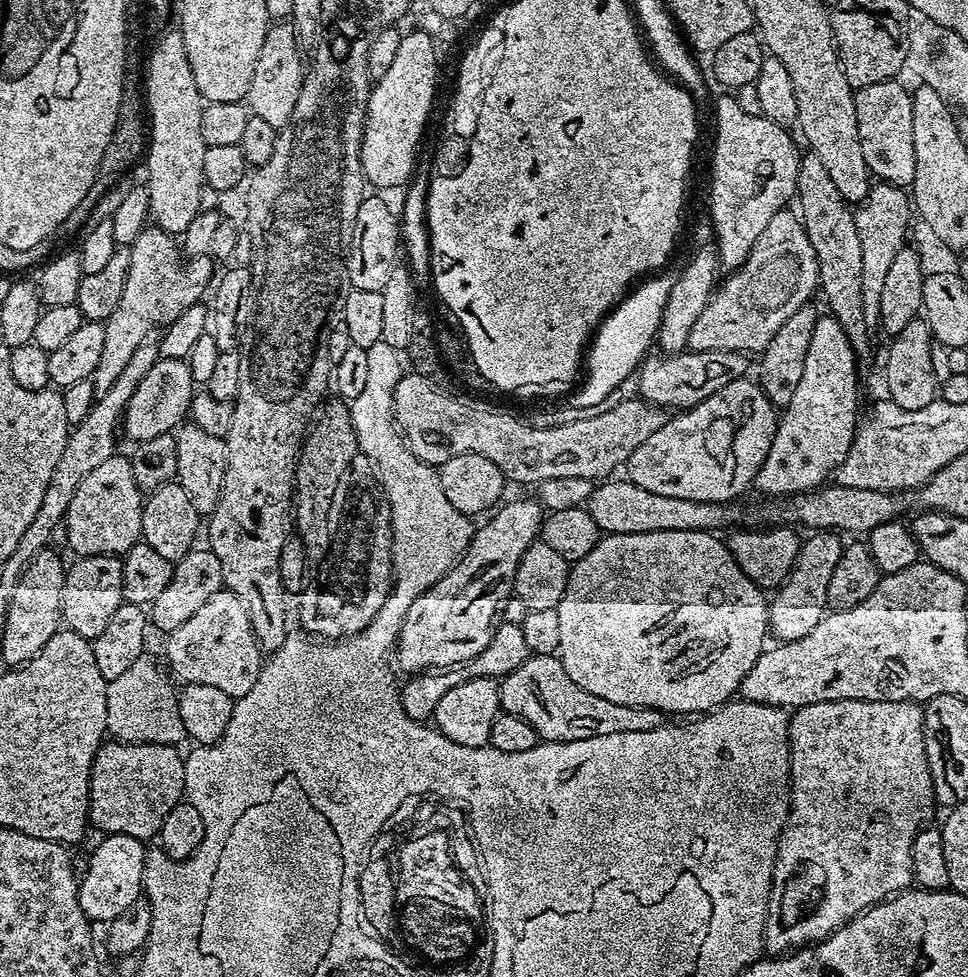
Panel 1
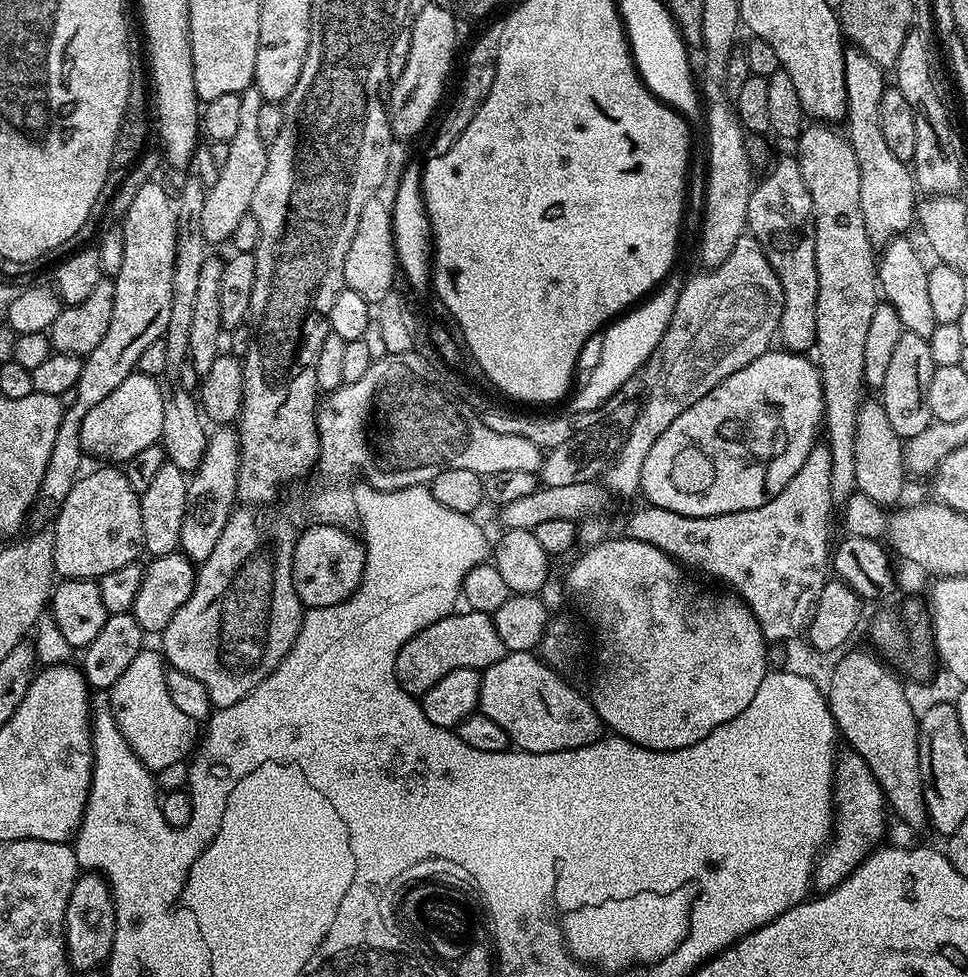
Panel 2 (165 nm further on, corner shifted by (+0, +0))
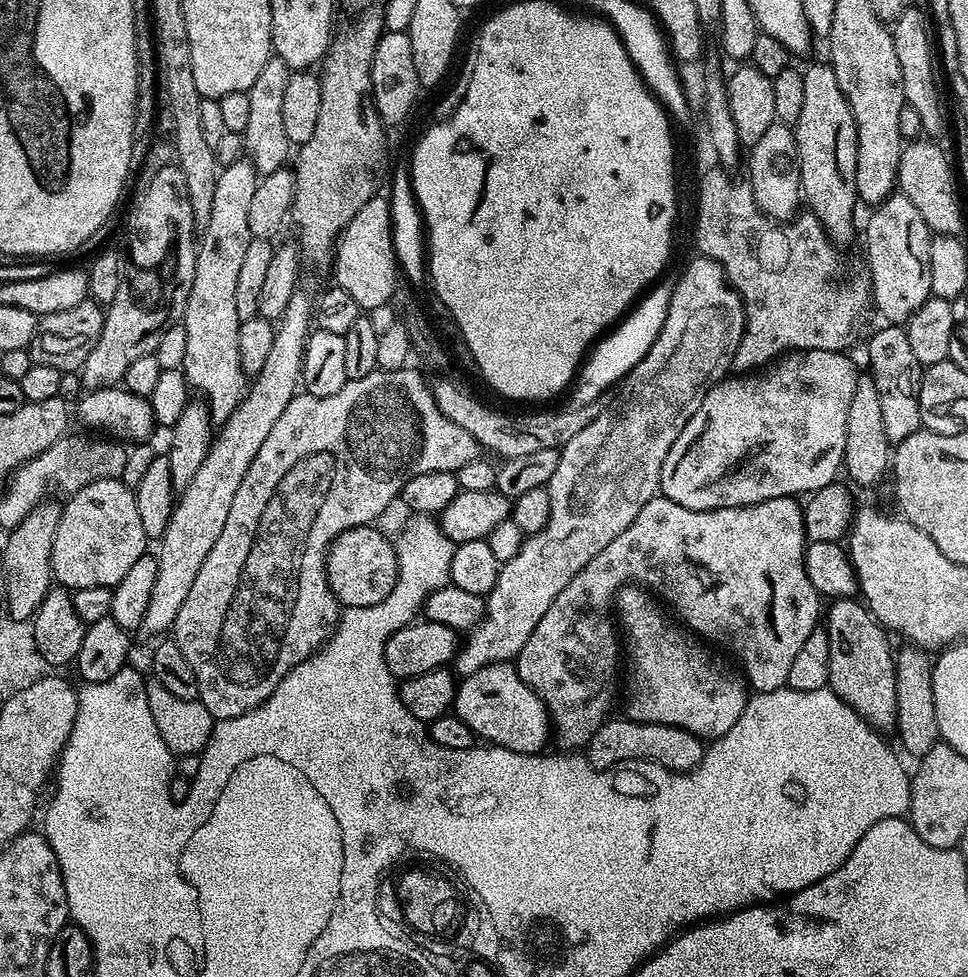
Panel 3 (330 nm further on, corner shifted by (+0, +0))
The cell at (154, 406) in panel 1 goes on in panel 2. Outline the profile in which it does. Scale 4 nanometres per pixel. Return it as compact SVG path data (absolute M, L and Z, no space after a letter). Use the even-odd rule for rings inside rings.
M139 372L132 373L124 379L107 398L102 398L90 413L86 414L82 422L82 431L79 435L85 455L102 458L104 462L123 464L134 457L146 447L159 443L162 428L162 406L165 393L158 386L159 381L153 377Z

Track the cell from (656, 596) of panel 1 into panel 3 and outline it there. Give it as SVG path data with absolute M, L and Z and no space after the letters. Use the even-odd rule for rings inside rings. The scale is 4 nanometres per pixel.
M625 586L616 593L614 597L614 612L620 615L620 624L624 627L624 636L628 639L628 648L626 644L626 660L628 656L628 701L625 702L624 708L627 719L638 723L662 723L666 726L678 727L690 734L697 736L704 742L711 742L718 739L722 734L726 734L726 730L730 730L730 726L734 726L734 722L738 722L738 718L742 714L742 710L748 704L750 695L749 689L746 687L745 681L739 675L736 676L715 656L717 653L699 636L693 634L683 623L677 622L675 619L668 620L669 613L665 611L659 603L654 599L651 591L645 590L640 586Z

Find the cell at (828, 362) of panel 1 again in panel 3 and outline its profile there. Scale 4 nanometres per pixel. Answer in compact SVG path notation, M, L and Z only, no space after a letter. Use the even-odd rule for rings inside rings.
M657 494L653 500L646 502L646 506L642 506L642 510L638 510L638 518L634 518L634 522L630 522L630 526L626 526L626 530L622 530L622 534L618 534L618 538L614 538L614 542L610 542L610 546L606 546L606 550L602 550L590 562L586 562L586 566L582 566L582 570L578 570L578 574L574 574L570 586L566 586L566 590L562 590L562 594L558 594L558 598L554 598L554 602L550 602L550 610L546 610L546 614L542 614L542 622L538 622L538 626L534 626L534 634L530 634L526 646L522 646L522 650L516 655L514 663L518 678L522 682L526 682L526 686L530 686L530 690L534 690L534 694L538 694L538 698L546 706L548 719L555 728L554 740L564 747L561 749L583 749L591 742L595 732L613 715L612 699L616 696L616 659L619 656L621 659L622 648L621 645L620 648L616 645L616 636L612 633L608 612L610 616L610 601L625 586L637 584L651 590L657 597L664 596L663 603L672 604L671 611L673 613L676 611L675 615L701 640L717 649L728 647L736 655L737 662L744 667L743 679L753 693L773 692L785 687L788 683L790 666L794 666L794 658L798 654L798 650L802 650L806 638L810 638L810 634L817 631L816 619L819 616L821 619L822 616L822 604L820 608L822 597L814 590L814 586L806 574L805 547L804 509L801 501L795 496L770 498L757 504L743 504L740 508L711 508L705 512L678 506L678 502L670 502L670 498L666 498L663 494Z

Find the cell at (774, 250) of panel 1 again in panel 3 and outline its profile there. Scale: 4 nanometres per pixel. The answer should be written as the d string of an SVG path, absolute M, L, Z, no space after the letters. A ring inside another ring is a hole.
M701 255L695 259L685 266L680 281L677 279L673 283L666 322L662 322L662 330L658 338L654 338L654 346L650 346L646 358L642 358L642 362L638 362L638 366L624 377L616 401L613 399L608 409L594 418L586 430L574 434L574 438L559 449L556 469L546 485L550 494L550 518L542 530L525 539L514 558L501 563L498 582L494 582L494 590L486 597L486 615L467 633L468 641L465 644L463 641L457 651L454 668L461 677L491 664L515 661L530 634L534 634L534 626L542 622L542 614L550 610L550 602L570 586L574 574L578 574L578 570L582 570L582 566L586 566L586 562L599 552L606 550L606 546L610 546L610 542L614 542L614 538L618 538L618 534L638 518L638 510L642 510L642 506L660 492L662 462L666 462L670 446L674 446L686 422L694 418L698 406L702 406L702 398L706 398L708 391L729 375L738 342L744 333L744 304L728 283L718 262Z

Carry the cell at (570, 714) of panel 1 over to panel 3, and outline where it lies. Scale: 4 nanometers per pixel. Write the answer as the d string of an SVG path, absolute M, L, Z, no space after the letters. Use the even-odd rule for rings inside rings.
M515 663L491 664L474 674L463 677L456 690L454 715L462 718L466 726L481 741L497 748L536 754L550 740L550 721L546 706L522 682L516 673Z

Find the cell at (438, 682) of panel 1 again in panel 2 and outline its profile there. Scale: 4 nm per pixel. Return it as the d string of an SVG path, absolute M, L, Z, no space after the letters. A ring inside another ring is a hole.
M457 611L453 615L426 626L426 630L418 630L418 634L414 634L414 638L410 638L410 642L406 642L402 646L402 650L398 650L396 680L411 696L423 697L424 692L430 690L430 686L434 686L434 682L438 682L438 678L446 678L446 674L450 674L450 670L462 670L463 668L483 670L494 666L494 662L498 662L506 655L504 639L499 630L496 629L491 615L487 612L463 611Z

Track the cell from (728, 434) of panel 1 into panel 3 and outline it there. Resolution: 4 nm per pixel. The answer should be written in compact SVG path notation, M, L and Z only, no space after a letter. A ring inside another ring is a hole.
M792 350L781 355L775 362L767 365L763 370L753 371L751 374L732 374L720 380L702 398L702 406L694 414L690 422L678 434L674 446L670 446L670 454L666 454L666 462L662 462L660 475L660 492L670 502L678 502L678 506L686 506L690 510L705 512L711 508L740 508L743 504L757 504L770 498L783 496L799 497L800 492L811 494L822 486L833 483L836 476L841 475L846 450L846 414L850 414L850 398L854 398L854 386L858 379L858 371L852 365L852 360L844 352L830 350Z

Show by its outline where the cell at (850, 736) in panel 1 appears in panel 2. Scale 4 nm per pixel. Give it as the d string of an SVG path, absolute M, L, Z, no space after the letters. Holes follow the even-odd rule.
M855 754L847 755L841 755L836 761L834 823L830 839L814 869L814 884L821 893L839 886L867 858L869 852L883 841L880 839L884 836L884 792L864 759Z

